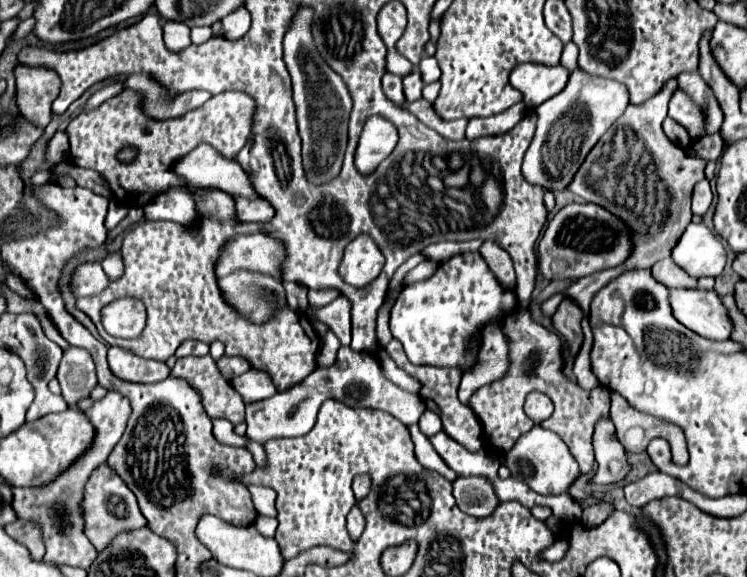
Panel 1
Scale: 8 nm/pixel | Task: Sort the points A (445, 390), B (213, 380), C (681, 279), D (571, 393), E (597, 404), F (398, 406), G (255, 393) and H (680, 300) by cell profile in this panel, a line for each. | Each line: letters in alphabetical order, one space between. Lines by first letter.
A
B
C
D E
F
G
H

